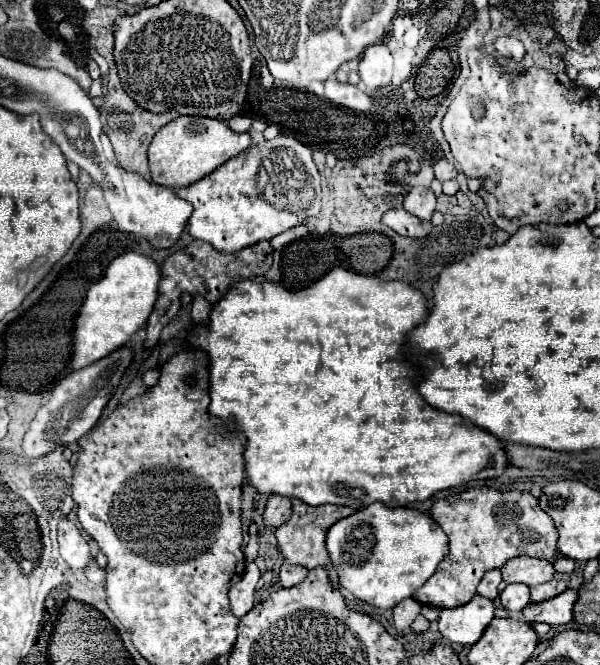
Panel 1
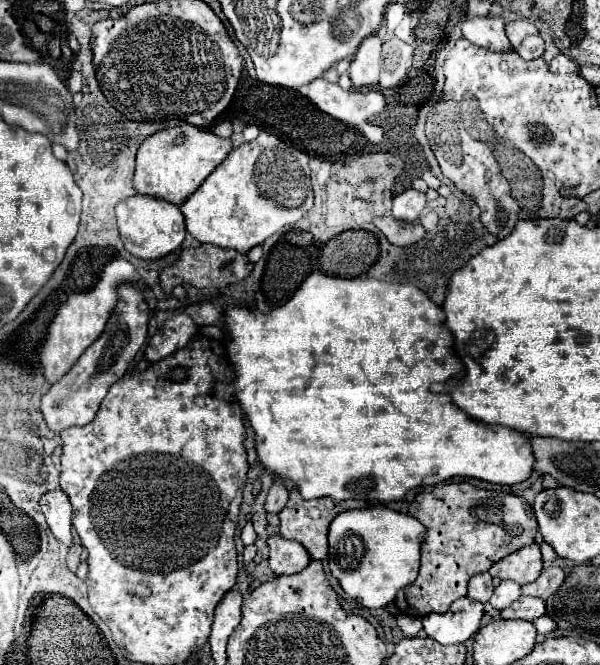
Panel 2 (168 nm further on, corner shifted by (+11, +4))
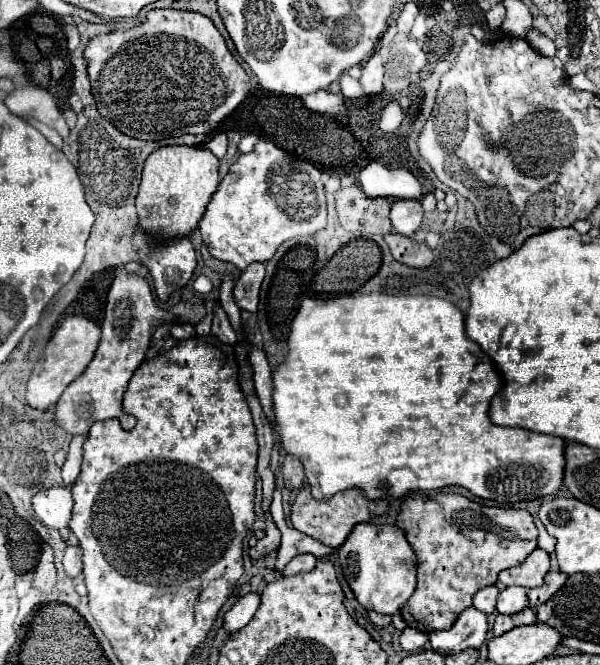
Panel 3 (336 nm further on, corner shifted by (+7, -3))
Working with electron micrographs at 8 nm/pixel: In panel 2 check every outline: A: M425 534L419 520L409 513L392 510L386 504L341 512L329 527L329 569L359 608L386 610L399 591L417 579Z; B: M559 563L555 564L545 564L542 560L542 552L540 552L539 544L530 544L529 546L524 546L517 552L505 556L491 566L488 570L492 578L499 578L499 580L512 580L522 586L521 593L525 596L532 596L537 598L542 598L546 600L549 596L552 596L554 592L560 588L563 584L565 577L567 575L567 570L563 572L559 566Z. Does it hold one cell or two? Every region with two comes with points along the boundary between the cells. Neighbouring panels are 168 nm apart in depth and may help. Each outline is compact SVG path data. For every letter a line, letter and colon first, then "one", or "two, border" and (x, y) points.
A: one
B: two, border (545, 564), (533, 581), (522, 586)

